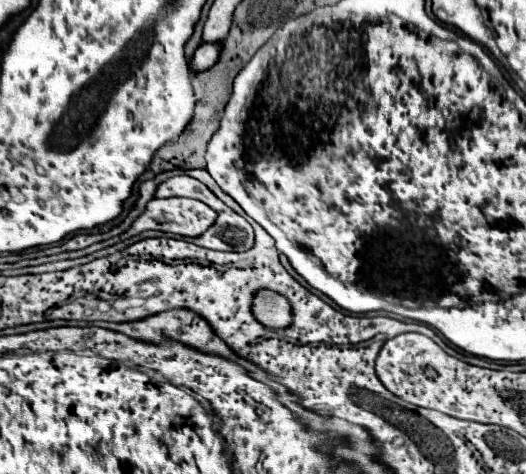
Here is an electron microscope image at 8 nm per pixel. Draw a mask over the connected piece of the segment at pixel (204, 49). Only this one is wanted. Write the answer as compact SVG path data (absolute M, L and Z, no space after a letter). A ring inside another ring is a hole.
M200 44L190 60L190 70L192 72L202 72L202 70L208 70L210 66L216 64L216 58L218 58L218 52L220 52L220 44L216 46L208 46L208 44Z

